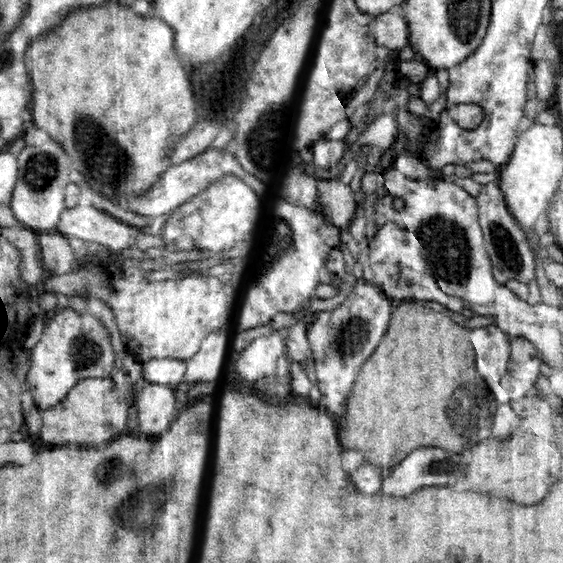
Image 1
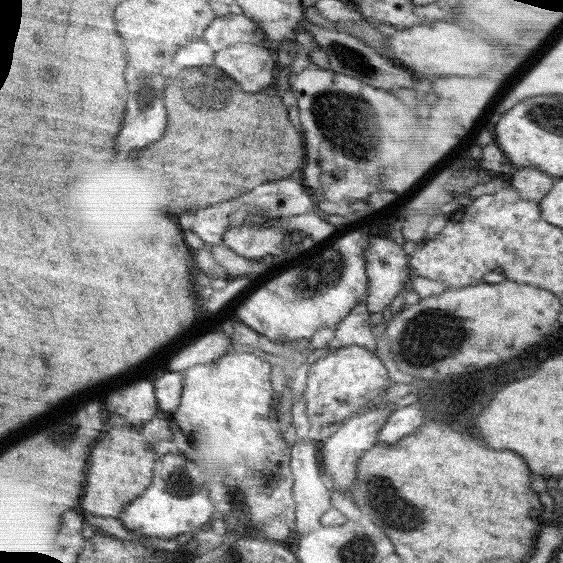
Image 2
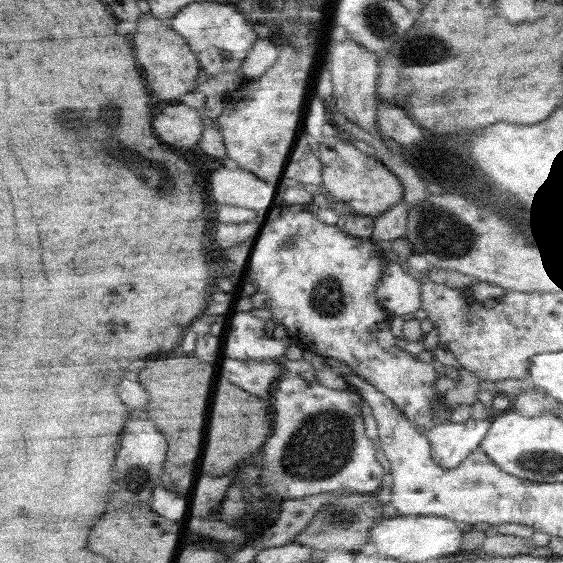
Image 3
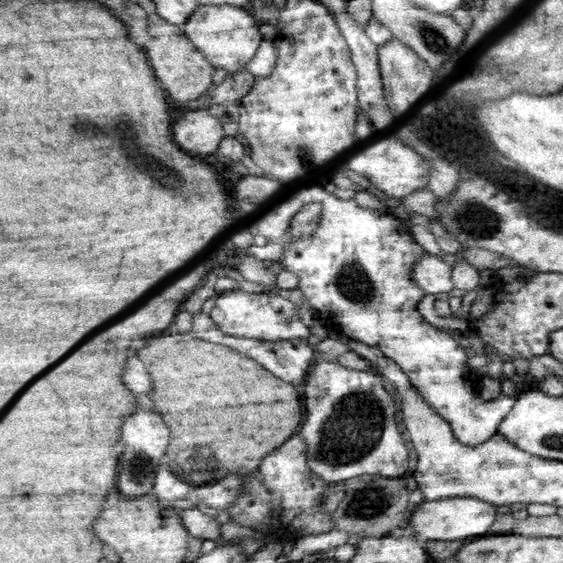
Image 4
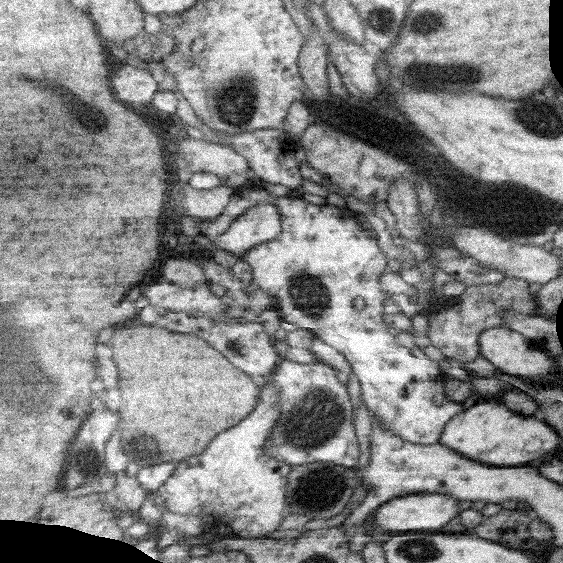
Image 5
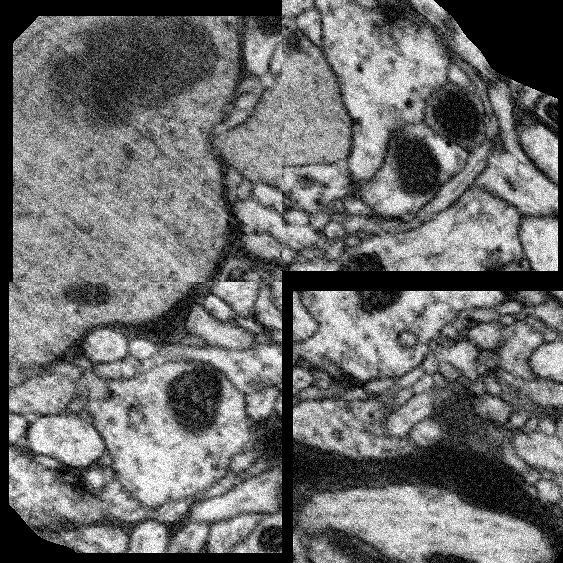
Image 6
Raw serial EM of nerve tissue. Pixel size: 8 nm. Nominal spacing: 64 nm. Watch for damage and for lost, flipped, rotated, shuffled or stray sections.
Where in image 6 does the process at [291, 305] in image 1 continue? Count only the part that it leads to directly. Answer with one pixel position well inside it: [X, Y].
[361, 323]

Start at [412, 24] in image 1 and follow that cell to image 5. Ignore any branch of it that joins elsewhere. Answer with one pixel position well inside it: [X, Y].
[488, 433]

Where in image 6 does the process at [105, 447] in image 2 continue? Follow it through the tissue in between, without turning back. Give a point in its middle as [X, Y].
[51, 395]

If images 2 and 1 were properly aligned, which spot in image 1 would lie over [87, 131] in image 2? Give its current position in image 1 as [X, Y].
[406, 515]

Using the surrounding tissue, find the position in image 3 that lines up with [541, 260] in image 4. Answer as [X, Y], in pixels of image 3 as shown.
[513, 278]

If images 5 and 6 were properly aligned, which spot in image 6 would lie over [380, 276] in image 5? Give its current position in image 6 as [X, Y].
[421, 351]

